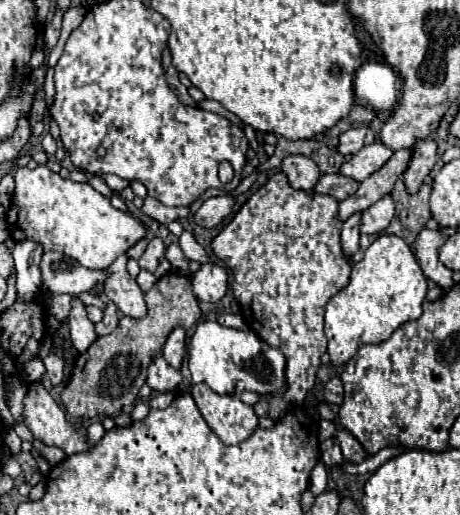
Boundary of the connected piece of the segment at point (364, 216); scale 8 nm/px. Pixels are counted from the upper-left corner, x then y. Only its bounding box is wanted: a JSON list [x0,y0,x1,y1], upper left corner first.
[359,195,395,235]

